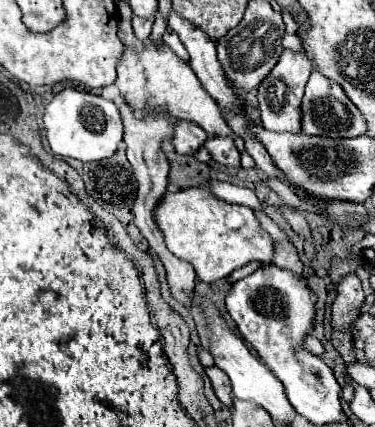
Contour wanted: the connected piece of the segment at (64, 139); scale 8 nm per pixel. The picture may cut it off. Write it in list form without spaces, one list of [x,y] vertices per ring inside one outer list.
[[[66,87],[48,103],[44,113],[44,127],[54,155],[64,159],[72,157],[84,163],[100,161],[116,153],[116,147],[124,135],[118,107],[112,101],[106,101],[94,93],[78,91],[74,87]]]

